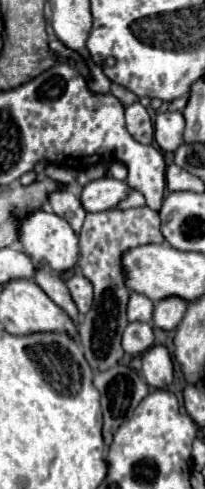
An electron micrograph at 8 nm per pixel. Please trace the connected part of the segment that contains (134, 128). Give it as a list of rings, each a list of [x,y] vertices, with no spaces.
[[[133,103],[131,107],[125,109],[125,123],[127,131],[145,145],[153,143],[153,123],[147,113],[147,109],[141,103]]]

